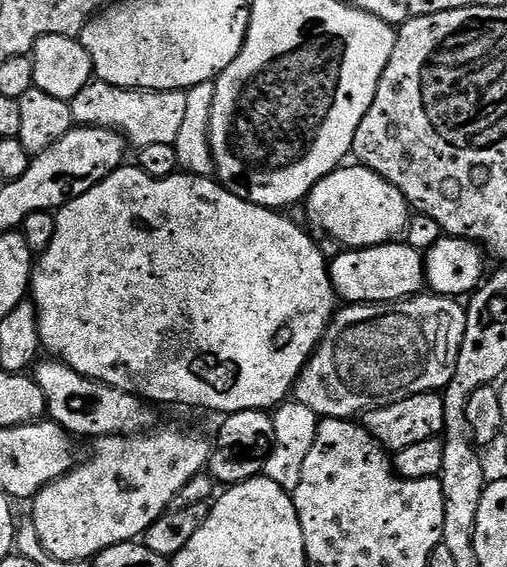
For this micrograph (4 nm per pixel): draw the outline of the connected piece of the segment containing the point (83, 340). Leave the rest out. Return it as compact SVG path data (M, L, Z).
M123 164L107 176L100 184L88 188L84 196L76 196L68 204L64 204L62 209L56 214L56 236L52 236L52 244L37 259L33 275L30 279L30 290L32 291L32 301L38 309L38 327L40 328L40 340L43 351L51 359L63 362L72 367L76 372L88 376L97 382L108 384L117 390L123 390L126 394L135 394L138 398L147 403L154 402L175 402L178 406L203 406L206 410L219 410L219 415L225 416L244 412L245 410L273 411L291 397L294 382L300 376L300 372L308 364L308 360L314 355L314 349L322 343L322 337L326 335L326 329L330 327L330 322L336 313L336 307L340 299L334 292L334 285L330 279L330 268L327 255L322 255L322 250L293 222L290 218L285 218L285 213L268 206L257 206L251 202L240 200L240 196L229 194L213 177L199 178L196 174L179 172L167 178L153 178L148 176L134 164Z

